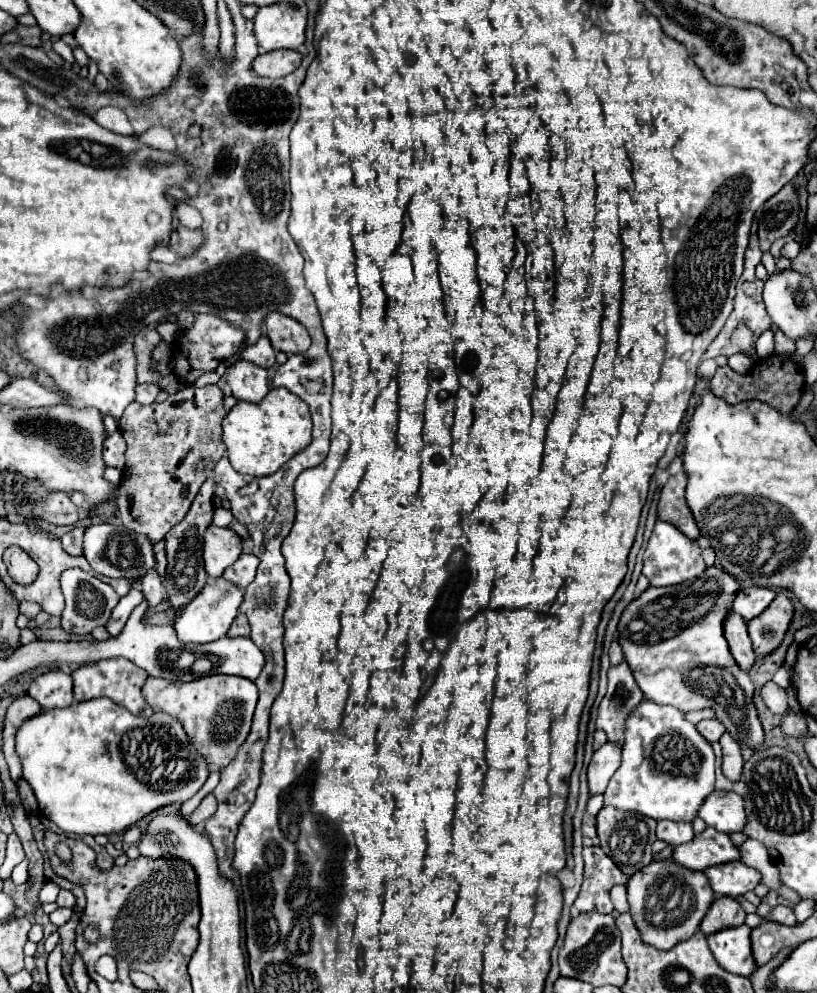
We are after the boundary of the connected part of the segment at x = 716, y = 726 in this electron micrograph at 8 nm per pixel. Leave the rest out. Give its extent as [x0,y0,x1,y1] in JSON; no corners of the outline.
[696,719,726,743]

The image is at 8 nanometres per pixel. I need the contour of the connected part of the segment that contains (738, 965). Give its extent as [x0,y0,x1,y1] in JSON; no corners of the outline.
[706,925,756,977]

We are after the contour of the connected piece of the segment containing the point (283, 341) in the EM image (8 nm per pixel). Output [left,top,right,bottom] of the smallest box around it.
[266,311,310,355]

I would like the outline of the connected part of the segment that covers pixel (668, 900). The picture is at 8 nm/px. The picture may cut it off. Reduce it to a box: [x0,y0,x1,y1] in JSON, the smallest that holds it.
[628,859,714,949]

